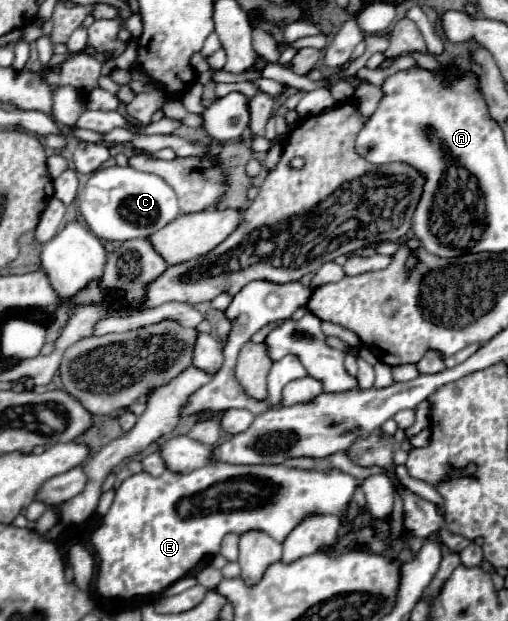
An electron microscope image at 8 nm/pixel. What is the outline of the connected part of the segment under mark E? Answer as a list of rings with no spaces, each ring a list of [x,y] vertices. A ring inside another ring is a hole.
[[[210,463],[186,475],[164,471],[160,477],[138,473],[116,489],[116,499],[104,515],[102,525],[92,533],[92,545],[100,557],[96,589],[102,597],[130,599],[138,595],[158,595],[180,577],[184,577],[204,555],[220,553],[224,535],[246,531],[264,531],[282,543],[290,531],[308,515],[346,515],[354,491],[362,481],[340,469],[290,469],[286,465],[228,465]]]

